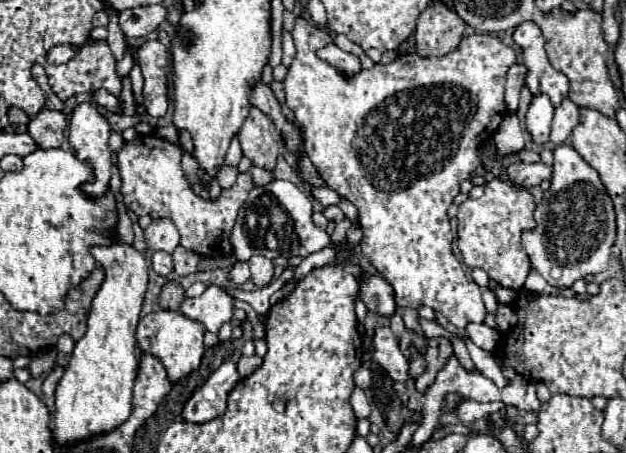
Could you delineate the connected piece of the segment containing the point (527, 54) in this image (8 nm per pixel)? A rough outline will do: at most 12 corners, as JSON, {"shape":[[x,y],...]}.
{"shape":[[521,22],[513,40],[527,66],[525,86],[553,108],[569,80],[549,64],[539,26]]}

